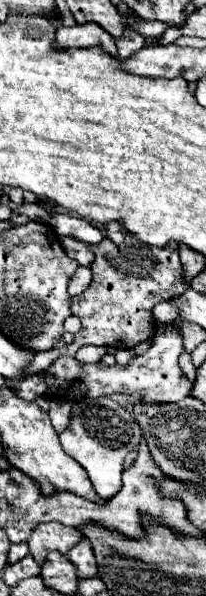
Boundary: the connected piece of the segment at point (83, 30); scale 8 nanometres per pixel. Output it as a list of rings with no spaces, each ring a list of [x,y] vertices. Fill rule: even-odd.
[[[76,23],[74,27],[60,27],[56,33],[56,47],[102,47],[116,55],[116,39],[98,23]]]

